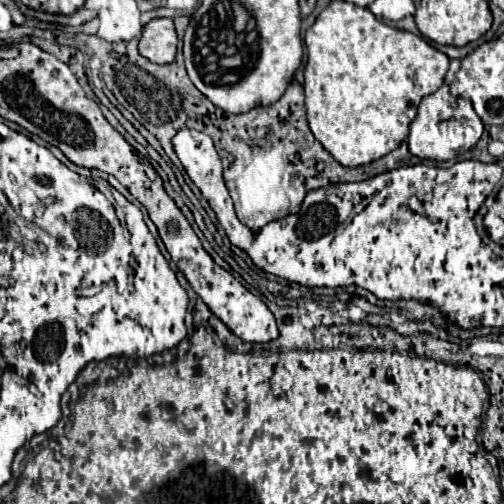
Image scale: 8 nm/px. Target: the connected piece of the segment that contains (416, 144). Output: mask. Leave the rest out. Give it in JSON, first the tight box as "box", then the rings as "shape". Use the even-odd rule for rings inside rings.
{"box":[409,83,483,161],"shape":[[[443,83],[435,93],[427,95],[417,111],[417,117],[409,125],[409,151],[419,159],[447,161],[463,151],[469,151],[483,135],[483,121],[475,113],[469,99],[453,97],[449,85]]]}

